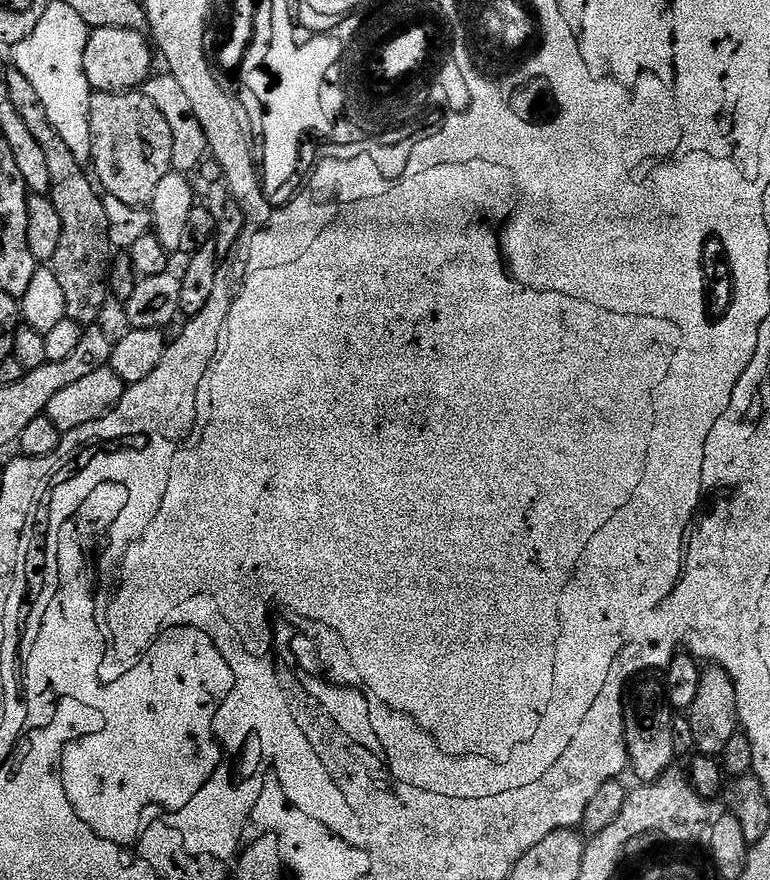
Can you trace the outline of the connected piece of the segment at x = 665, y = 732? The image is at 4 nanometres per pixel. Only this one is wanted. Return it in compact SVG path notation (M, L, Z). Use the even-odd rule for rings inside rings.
M640 684L636 689L634 688L627 693L624 702L624 741L628 747L628 763L630 765L630 772L637 776L637 781L653 782L659 779L674 764L674 760L672 760L672 751L676 748L676 740L672 737L674 709L668 703L665 689L661 685L659 688L656 684Z

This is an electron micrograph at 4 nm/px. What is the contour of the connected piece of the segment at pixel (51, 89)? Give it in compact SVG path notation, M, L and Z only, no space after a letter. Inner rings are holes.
M49 6L38 26L22 43L15 45L15 71L24 75L38 90L38 98L44 103L48 121L68 144L74 158L81 162L92 160L92 102L94 93L88 79L78 67L78 44L72 40L60 40L60 20L55 7Z

